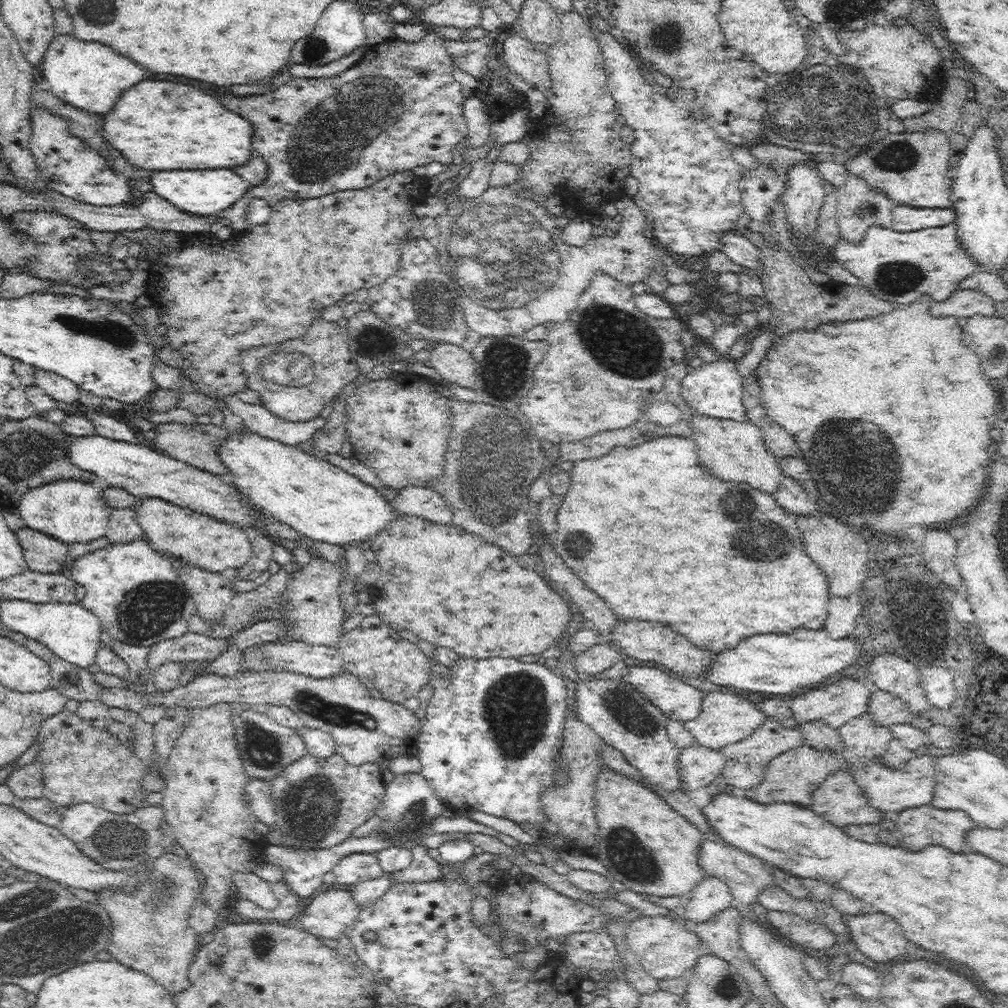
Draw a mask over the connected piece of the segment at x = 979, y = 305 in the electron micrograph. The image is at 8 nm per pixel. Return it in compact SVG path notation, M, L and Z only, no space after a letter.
M958 289L942 302L933 302L930 314L934 316L957 316L957 318L972 317L974 315L996 315L996 303L984 293L976 289Z

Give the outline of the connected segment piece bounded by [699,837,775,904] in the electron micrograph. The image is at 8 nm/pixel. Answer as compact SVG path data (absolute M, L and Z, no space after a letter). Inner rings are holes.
M706 837L700 845L699 863L708 877L720 878L728 885L733 898L747 904L756 902L762 890L775 884L775 879L770 871L772 866L768 863L744 850L710 837Z

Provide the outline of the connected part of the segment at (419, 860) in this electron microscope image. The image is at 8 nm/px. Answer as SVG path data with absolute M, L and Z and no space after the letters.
M426 844L412 846L411 854L412 860L406 868L388 873L393 882L426 882L444 878L442 866L430 856Z

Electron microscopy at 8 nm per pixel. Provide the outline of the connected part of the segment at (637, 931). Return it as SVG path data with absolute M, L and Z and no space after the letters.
M642 915L627 926L627 943L650 976L658 981L672 976L684 974L688 968L695 968L700 958L700 942L698 935L675 915L646 916Z

